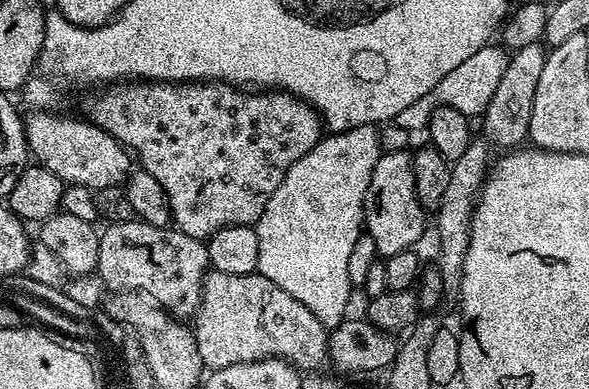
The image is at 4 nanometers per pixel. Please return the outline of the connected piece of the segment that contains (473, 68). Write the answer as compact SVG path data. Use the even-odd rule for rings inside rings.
M494 43L485 45L483 49L476 51L476 55L464 59L464 63L460 63L460 67L453 69L450 74L444 75L444 79L440 79L440 83L436 83L432 96L416 99L416 103L404 107L404 111L400 111L400 115L396 118L396 123L411 131L425 130L430 124L431 111L440 105L452 107L471 119L485 113L488 99L492 99L496 86L500 84L500 78L504 76L504 67L508 60L507 50L498 45L497 49L496 45Z

